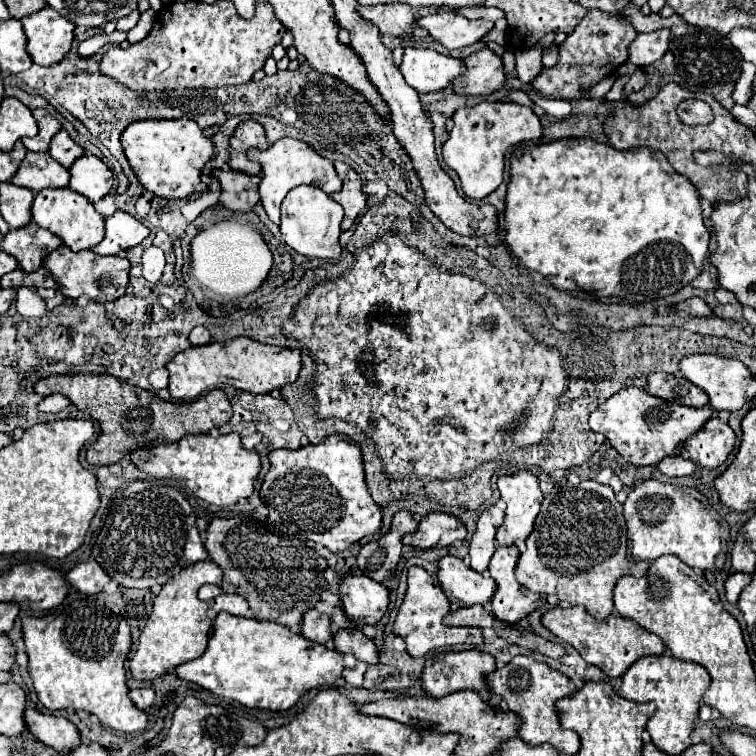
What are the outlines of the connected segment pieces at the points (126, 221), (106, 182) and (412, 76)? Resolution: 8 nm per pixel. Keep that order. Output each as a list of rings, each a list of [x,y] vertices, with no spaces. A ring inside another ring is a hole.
[[[115,211],[105,219],[105,239],[93,249],[99,255],[117,255],[139,245],[149,235],[149,229],[125,211]]]
[[[83,155],[71,165],[69,189],[85,195],[91,203],[105,197],[113,185],[113,173],[95,155]]]
[[[407,47],[399,69],[417,93],[437,93],[449,87],[455,77],[463,75],[465,65],[461,59],[441,55],[433,49]]]

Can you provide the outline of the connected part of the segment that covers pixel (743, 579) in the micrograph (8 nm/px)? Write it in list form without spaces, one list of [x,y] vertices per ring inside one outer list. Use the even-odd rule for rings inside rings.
[[[733,573],[733,575],[729,575],[729,579],[725,583],[725,591],[727,591],[725,597],[727,597],[727,601],[731,605],[735,605],[737,599],[739,599],[741,589],[745,589],[749,583],[751,583],[751,575],[747,575],[747,573]]]

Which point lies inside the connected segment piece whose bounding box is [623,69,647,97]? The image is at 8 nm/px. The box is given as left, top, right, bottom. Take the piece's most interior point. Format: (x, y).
(638, 80)

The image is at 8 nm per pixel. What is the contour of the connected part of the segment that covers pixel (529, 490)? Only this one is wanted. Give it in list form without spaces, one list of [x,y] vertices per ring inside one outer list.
[[[519,471],[515,475],[499,477],[497,487],[507,505],[505,523],[497,529],[497,543],[517,545],[529,537],[541,509],[543,493],[539,481],[531,471]]]

